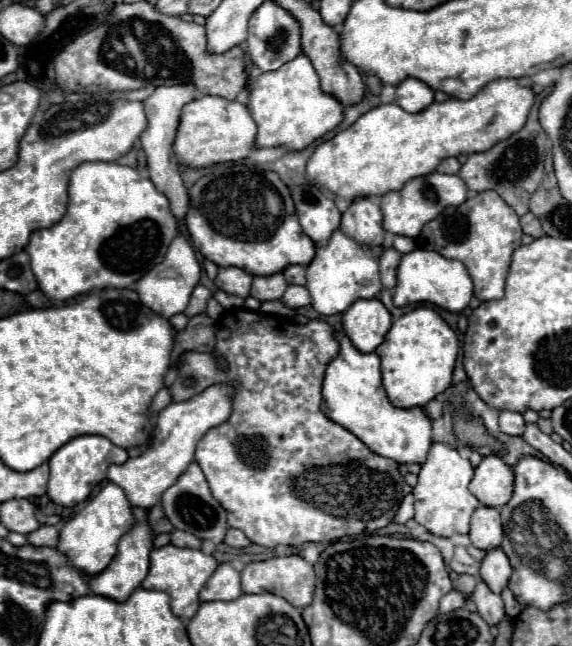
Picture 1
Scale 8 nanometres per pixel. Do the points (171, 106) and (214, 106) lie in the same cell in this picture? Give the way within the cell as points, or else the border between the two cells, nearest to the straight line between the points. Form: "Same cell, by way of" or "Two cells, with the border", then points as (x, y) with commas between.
Two cells, with the border (179, 164), (177, 156), (175, 156), (173, 146), (180, 124), (182, 109), (188, 103), (194, 102), (194, 99), (197, 99), (200, 95)

